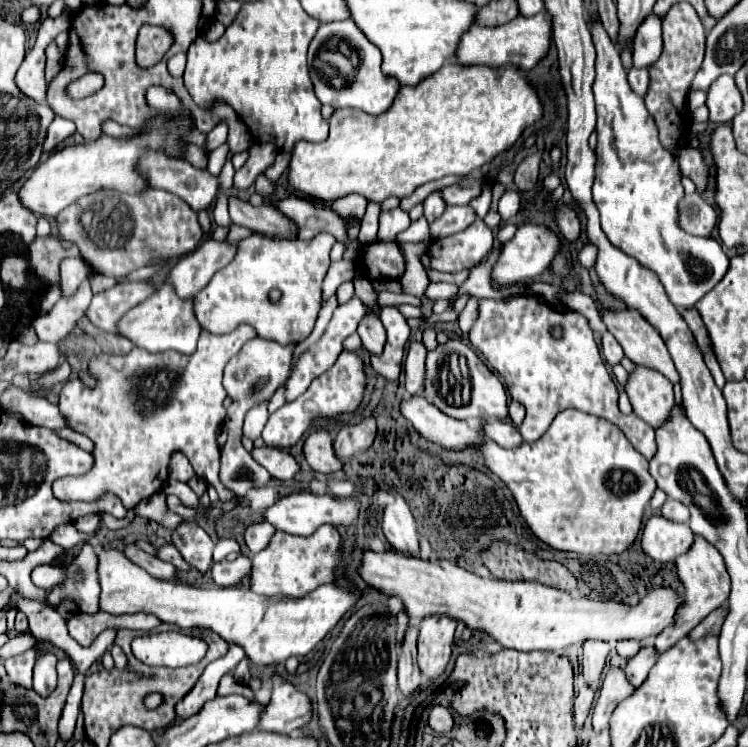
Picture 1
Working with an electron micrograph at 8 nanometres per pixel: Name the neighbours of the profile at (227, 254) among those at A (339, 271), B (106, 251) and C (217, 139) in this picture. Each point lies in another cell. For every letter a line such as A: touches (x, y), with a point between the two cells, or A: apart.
A: apart
B: touches (188, 253)
C: apart

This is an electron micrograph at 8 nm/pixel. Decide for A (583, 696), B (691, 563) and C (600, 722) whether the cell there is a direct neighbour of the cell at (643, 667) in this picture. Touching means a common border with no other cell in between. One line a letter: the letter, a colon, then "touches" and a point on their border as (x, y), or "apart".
A: apart
B: touches (654, 647)
C: touches (626, 678)

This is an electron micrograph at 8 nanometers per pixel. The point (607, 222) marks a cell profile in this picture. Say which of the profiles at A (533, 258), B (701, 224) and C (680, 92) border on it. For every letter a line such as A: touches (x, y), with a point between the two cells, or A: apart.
A: apart
B: touches (680, 226)
C: touches (657, 127)

